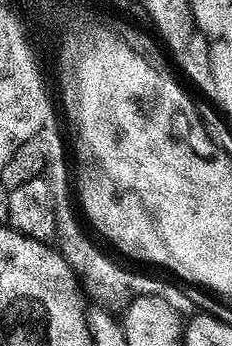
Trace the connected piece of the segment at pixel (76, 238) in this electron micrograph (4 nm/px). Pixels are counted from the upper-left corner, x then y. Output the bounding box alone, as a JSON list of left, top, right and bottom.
[43,132,184,311]

